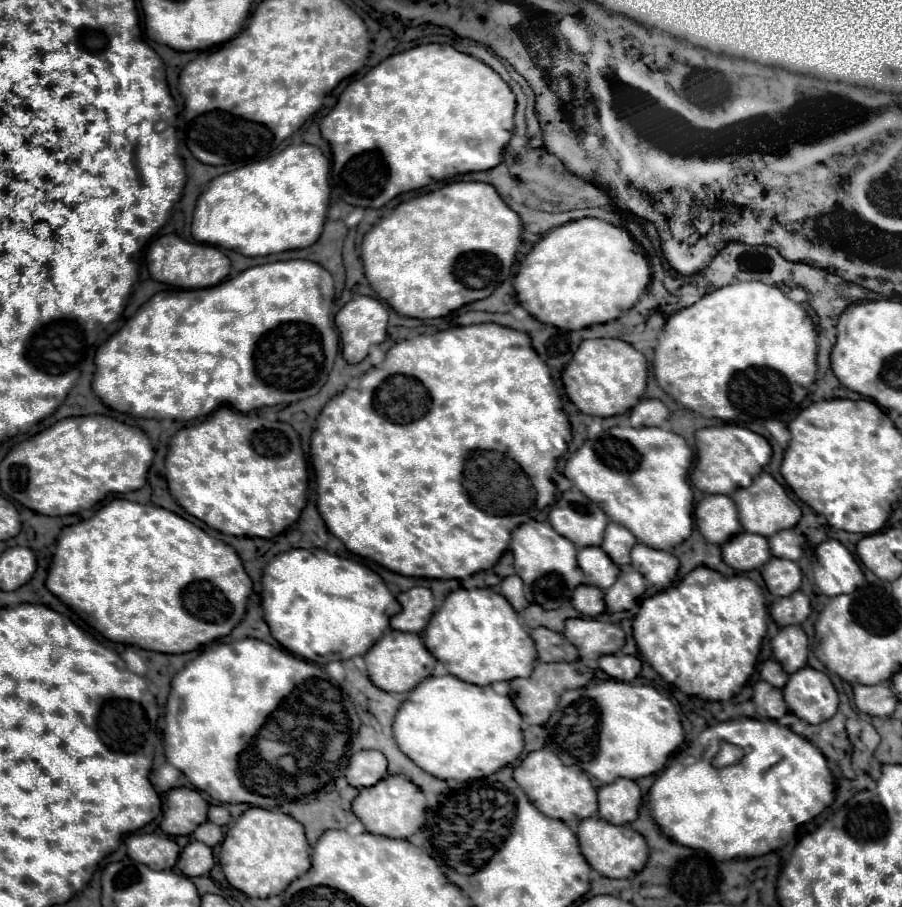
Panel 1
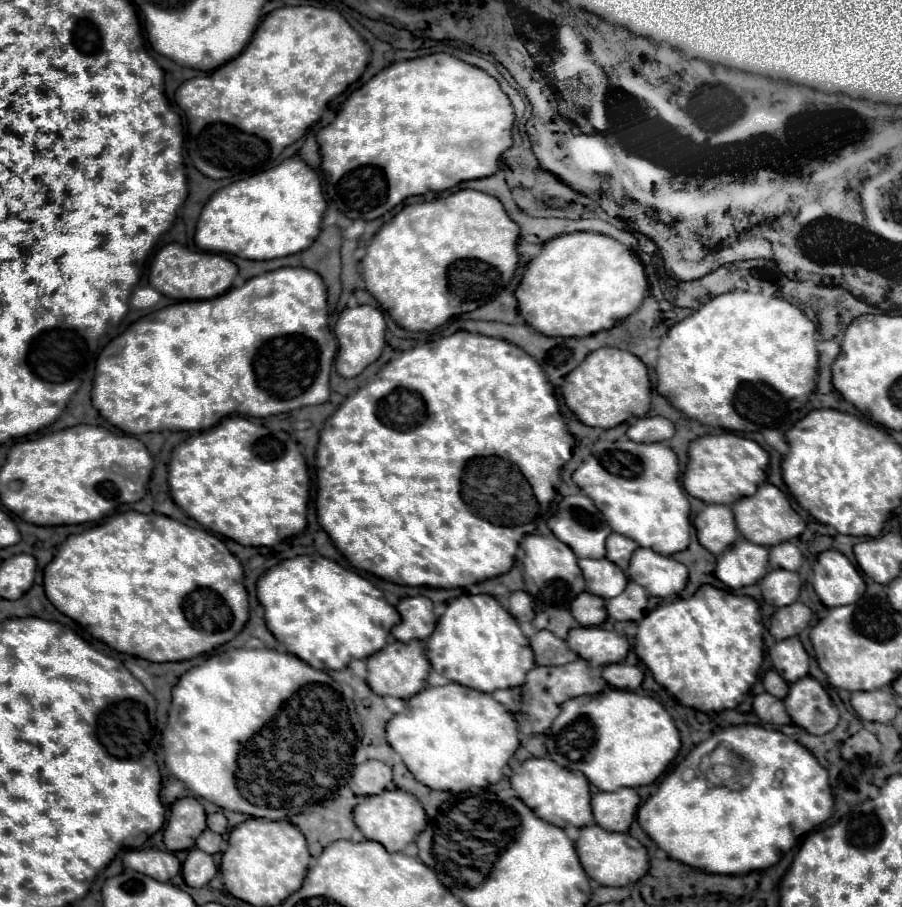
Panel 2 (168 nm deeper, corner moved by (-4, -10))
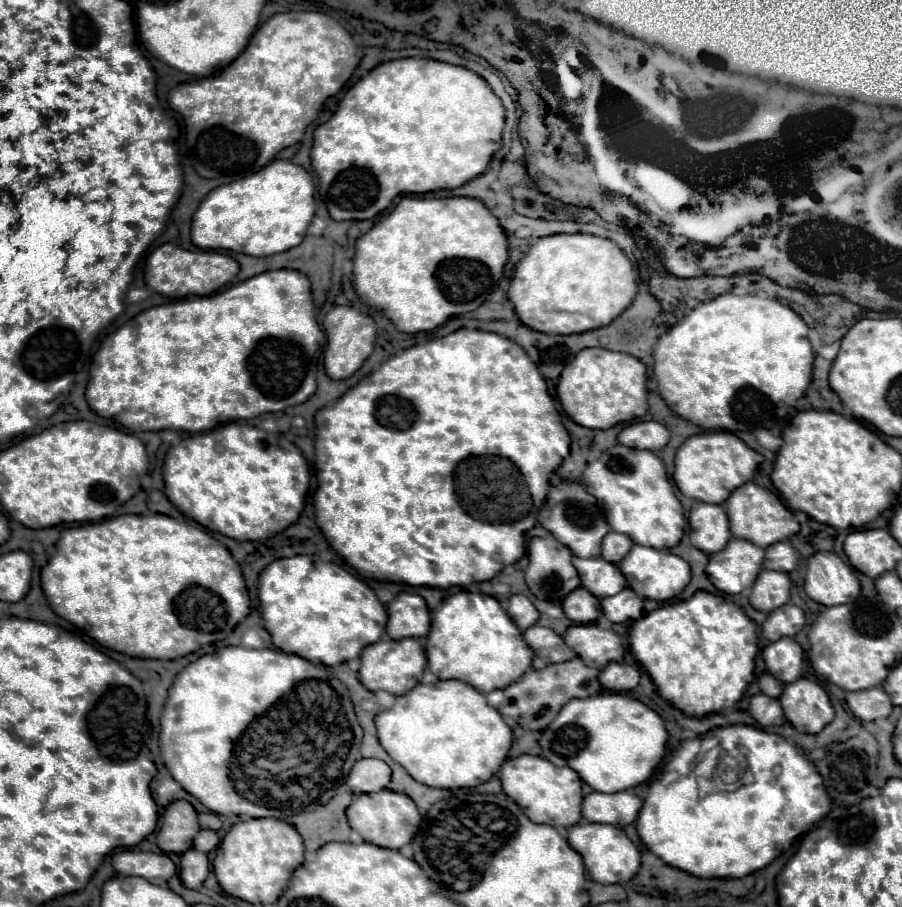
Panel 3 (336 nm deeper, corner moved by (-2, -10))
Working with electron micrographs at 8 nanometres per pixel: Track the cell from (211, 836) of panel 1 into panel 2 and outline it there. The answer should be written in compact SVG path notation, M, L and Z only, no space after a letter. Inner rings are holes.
M205 830L205 832L197 838L195 846L197 846L199 850L207 852L207 854L215 854L215 852L219 852L219 850L223 848L223 838L221 838L221 834L215 834L215 832L211 832L211 830Z

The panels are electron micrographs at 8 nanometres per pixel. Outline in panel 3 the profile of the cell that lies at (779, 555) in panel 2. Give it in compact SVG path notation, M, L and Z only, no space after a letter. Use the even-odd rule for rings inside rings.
M777 542L769 548L765 548L765 562L763 568L767 570L779 570L779 572L791 572L797 564L797 554L789 542Z

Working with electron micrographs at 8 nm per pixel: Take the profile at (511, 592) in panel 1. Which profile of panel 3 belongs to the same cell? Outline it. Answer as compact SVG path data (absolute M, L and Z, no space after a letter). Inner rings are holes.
M515 594L509 598L509 608L507 608L509 616L513 618L513 622L521 628L521 630L527 630L529 626L537 624L539 620L539 612L537 608L531 604L531 600L523 594Z

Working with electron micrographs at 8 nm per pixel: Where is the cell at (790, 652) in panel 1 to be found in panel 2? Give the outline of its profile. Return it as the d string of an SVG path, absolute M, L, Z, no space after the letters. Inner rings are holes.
M797 636L777 642L775 650L769 650L769 656L775 660L775 670L783 674L787 682L797 682L809 672L809 656Z

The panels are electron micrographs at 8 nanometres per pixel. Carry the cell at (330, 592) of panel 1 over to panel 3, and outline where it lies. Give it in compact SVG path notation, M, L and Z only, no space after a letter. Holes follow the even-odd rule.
M310 555L279 558L271 562L259 576L259 602L263 624L279 650L297 654L309 662L319 660L325 666L337 666L345 660L359 658L361 650L369 646L369 642L377 642L381 638L387 622L385 606L363 580L338 564L323 562Z

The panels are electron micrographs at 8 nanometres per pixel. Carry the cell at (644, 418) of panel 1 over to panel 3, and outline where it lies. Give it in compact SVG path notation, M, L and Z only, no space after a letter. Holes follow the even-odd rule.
M653 420L633 422L619 432L617 442L629 448L643 448L643 450L659 452L669 442L669 432L663 424L653 422Z

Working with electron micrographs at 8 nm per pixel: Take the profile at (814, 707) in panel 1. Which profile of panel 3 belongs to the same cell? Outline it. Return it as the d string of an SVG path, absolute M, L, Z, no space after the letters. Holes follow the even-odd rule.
M807 678L785 684L779 700L786 720L803 734L817 734L835 718L827 692Z

